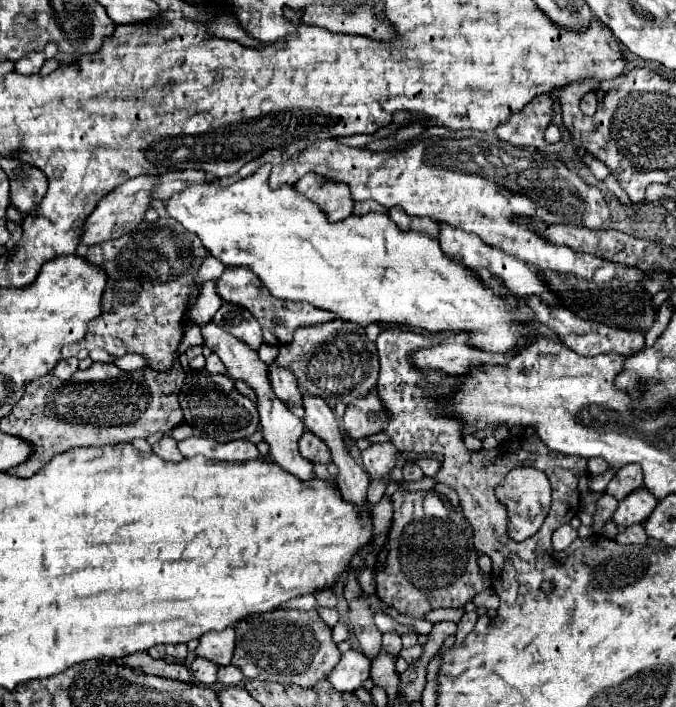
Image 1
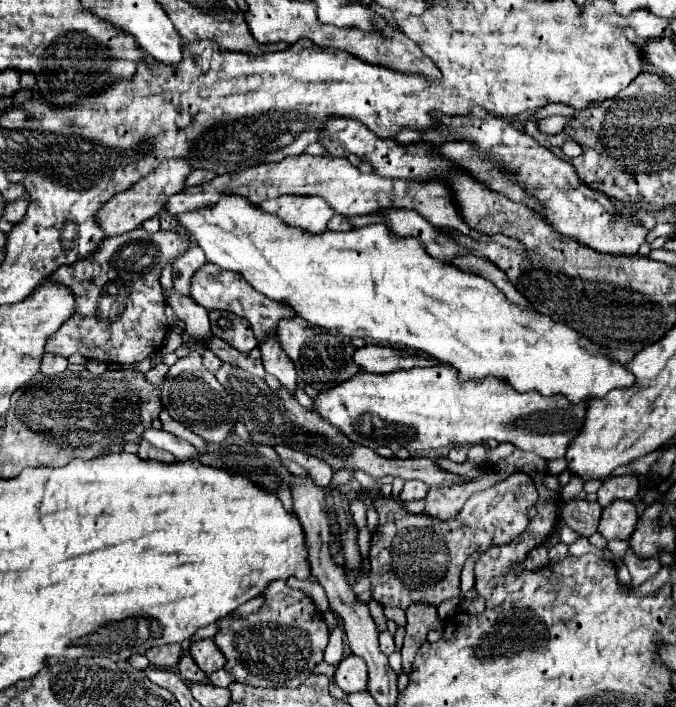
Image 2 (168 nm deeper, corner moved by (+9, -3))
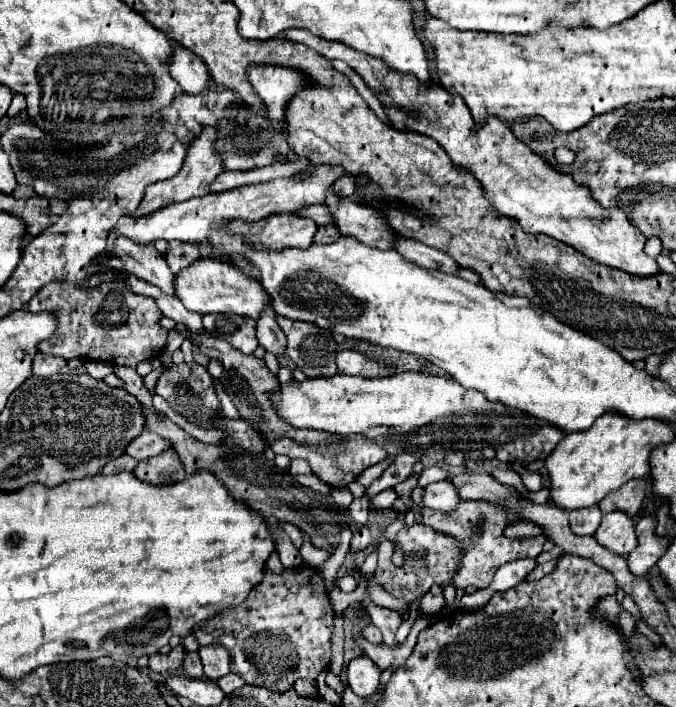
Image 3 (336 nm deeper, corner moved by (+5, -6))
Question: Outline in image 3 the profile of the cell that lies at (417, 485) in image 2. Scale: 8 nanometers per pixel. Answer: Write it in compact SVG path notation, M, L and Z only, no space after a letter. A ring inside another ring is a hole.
M437 481L425 487L425 495L423 495L425 507L437 509L437 511L453 511L457 509L461 497L455 485L451 485L451 481Z

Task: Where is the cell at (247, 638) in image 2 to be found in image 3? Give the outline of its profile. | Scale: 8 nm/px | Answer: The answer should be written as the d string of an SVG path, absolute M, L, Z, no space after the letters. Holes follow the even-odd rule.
M299 565L285 569L281 575L265 569L263 581L253 587L245 603L225 609L215 615L209 623L199 623L193 627L193 635L199 645L225 645L231 653L231 671L243 675L249 685L261 685L271 691L287 691L297 679L317 679L319 673L329 665L331 659L331 631L333 631L335 611L329 603L325 583L319 571L311 565Z

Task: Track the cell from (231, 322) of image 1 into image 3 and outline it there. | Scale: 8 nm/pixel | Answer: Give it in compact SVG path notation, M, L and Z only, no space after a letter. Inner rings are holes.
M209 313L203 315L203 327L209 335L229 341L245 355L251 355L257 347L255 321L251 317L241 317L235 313Z

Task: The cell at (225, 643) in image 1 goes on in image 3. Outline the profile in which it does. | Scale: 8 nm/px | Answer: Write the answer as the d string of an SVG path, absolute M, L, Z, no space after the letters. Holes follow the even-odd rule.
M221 645L199 647L199 655L201 655L205 677L209 677L211 681L217 681L231 671L229 669L231 667L231 655L225 647L221 647Z

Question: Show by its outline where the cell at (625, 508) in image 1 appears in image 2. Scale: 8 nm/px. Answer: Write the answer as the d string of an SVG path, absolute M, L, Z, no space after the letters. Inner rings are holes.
M615 500L603 510L601 522L599 522L599 532L611 540L619 538L625 540L633 534L635 524L637 524L637 506L631 500Z

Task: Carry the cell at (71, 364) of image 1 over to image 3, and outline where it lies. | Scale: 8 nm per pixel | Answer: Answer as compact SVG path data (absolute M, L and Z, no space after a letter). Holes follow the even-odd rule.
M37 353L33 359L33 375L37 377L49 377L59 373L61 367L65 367L67 361L61 357L53 357L53 355L45 355L45 353Z

